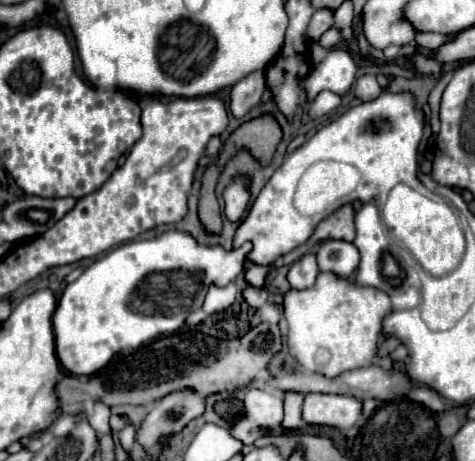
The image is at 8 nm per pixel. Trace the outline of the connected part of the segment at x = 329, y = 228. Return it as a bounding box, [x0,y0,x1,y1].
[305,203,355,249]

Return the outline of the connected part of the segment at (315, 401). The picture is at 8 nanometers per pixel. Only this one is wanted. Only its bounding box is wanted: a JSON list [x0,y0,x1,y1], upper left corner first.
[303,393,363,431]

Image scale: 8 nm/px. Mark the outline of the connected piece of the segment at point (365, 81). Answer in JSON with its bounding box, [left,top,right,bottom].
[355,75,381,101]

